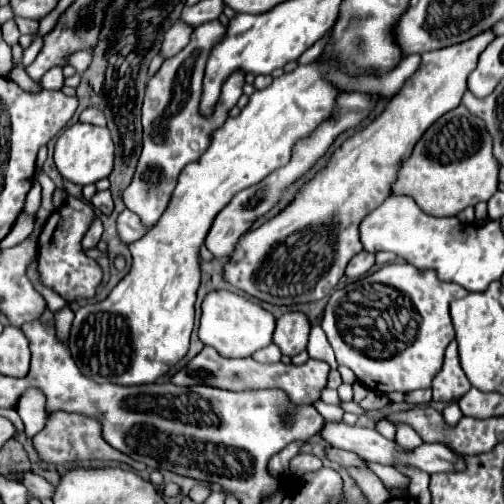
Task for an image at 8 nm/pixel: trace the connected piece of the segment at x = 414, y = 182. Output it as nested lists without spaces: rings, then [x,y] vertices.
[[[463,104],[443,114],[427,128],[415,144],[411,156],[401,162],[391,194],[409,196],[431,216],[457,216],[467,206],[489,200],[497,192],[499,164],[491,152],[491,136],[481,118],[473,116]]]

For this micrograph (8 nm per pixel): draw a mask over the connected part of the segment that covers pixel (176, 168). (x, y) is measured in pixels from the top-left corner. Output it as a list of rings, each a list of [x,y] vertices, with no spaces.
[[[219,20],[201,24],[193,30],[191,42],[173,58],[167,58],[159,72],[149,78],[145,88],[145,102],[143,102],[143,150],[137,162],[135,178],[131,186],[123,192],[125,206],[135,212],[143,226],[153,226],[161,214],[165,212],[169,198],[175,190],[177,178],[181,170],[199,158],[199,154],[205,152],[209,144],[209,134],[223,126],[227,120],[227,112],[237,104],[239,96],[243,94],[245,84],[245,72],[235,70],[229,74],[223,82],[223,90],[219,96],[219,102],[215,104],[215,110],[205,116],[199,112],[199,102],[203,94],[203,72],[207,58],[225,36],[225,26]]]

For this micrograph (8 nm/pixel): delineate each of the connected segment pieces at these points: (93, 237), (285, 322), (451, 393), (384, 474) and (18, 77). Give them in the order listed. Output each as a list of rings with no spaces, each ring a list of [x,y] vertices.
[[[95,218],[95,220],[93,220],[93,224],[91,224],[91,228],[89,228],[89,232],[87,232],[87,234],[85,234],[85,238],[83,238],[83,248],[85,248],[85,250],[95,248],[95,246],[97,246],[97,242],[101,240],[101,234],[103,234],[101,220],[99,220],[99,218]]]
[[[287,312],[277,320],[273,342],[279,346],[281,354],[297,356],[307,346],[309,328],[311,324],[303,312]]]
[[[451,342],[445,350],[445,362],[441,372],[433,380],[433,400],[435,402],[453,402],[463,398],[471,390],[471,382],[463,374],[457,354],[457,342]]]
[[[367,462],[367,464],[383,480],[383,484],[387,488],[403,488],[403,486],[408,486],[408,478],[403,476],[399,470],[391,468],[391,466],[379,466],[375,462]]]
[[[17,66],[17,68],[11,70],[11,80],[15,80],[23,90],[29,90],[29,92],[39,92],[39,90],[41,90],[41,88],[37,86],[37,82],[33,82],[33,80],[27,76],[27,72],[25,72],[23,66]]]

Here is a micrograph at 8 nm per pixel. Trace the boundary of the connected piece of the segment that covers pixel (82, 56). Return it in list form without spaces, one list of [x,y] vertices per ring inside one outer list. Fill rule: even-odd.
[[[77,52],[77,54],[69,56],[69,64],[71,64],[79,74],[83,74],[83,72],[89,68],[91,58],[93,58],[93,56],[91,56],[89,52]]]

